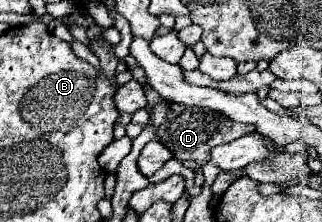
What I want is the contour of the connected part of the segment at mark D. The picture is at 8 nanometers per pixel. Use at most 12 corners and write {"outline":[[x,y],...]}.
{"outline":[[175,105],[157,137],[179,161],[199,167],[213,147],[255,125],[213,109]]}

